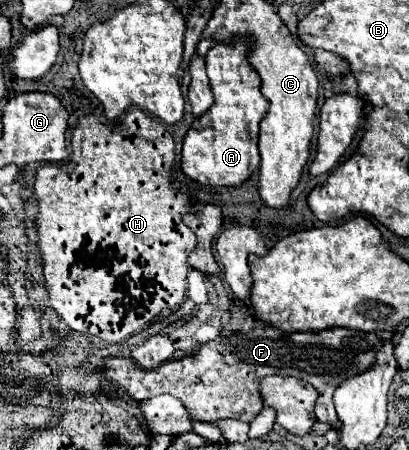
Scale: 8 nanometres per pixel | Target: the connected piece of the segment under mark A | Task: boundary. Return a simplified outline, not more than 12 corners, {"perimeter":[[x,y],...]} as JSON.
{"perimeter":[[246,43],[206,53],[214,93],[184,137],[180,167],[210,187],[258,167],[268,111]]}

